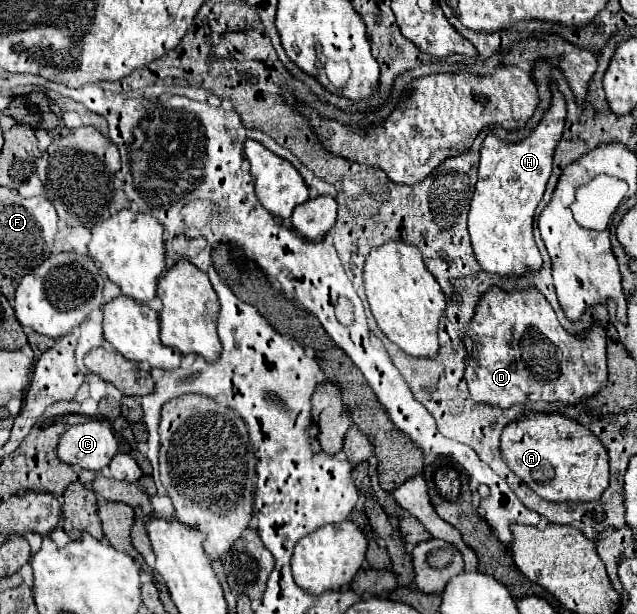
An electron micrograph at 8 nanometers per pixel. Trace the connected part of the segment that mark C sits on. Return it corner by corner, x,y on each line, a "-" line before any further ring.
87,420
65,430
57,446
59,458
85,470
101,470
117,452
117,440
111,428
101,420

